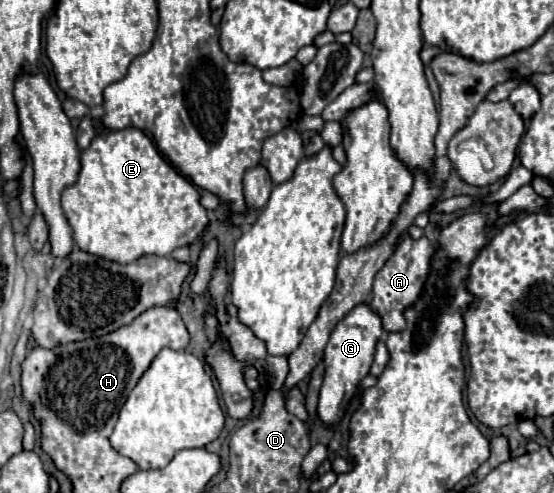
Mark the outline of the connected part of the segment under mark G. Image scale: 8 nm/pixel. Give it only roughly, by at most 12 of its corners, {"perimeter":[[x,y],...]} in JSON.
{"perimeter":[[355,305],[331,331],[317,415],[337,425],[369,373],[381,317]]}

